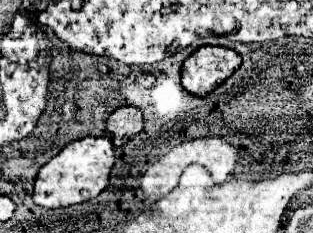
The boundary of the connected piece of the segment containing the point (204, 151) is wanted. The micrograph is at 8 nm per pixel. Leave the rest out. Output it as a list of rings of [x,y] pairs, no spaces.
[[[204,137],[204,139],[194,139],[190,143],[184,143],[180,147],[174,147],[170,153],[166,153],[164,157],[160,157],[158,163],[154,163],[144,175],[142,175],[142,183],[140,183],[140,189],[144,191],[144,197],[146,201],[158,201],[162,199],[166,193],[170,193],[176,185],[178,185],[178,177],[182,175],[182,171],[188,167],[188,165],[202,165],[206,167],[206,171],[214,177],[214,183],[224,183],[228,175],[232,175],[232,169],[236,165],[236,157],[238,157],[238,151],[234,145],[230,145],[228,141],[220,139],[220,137]]]

